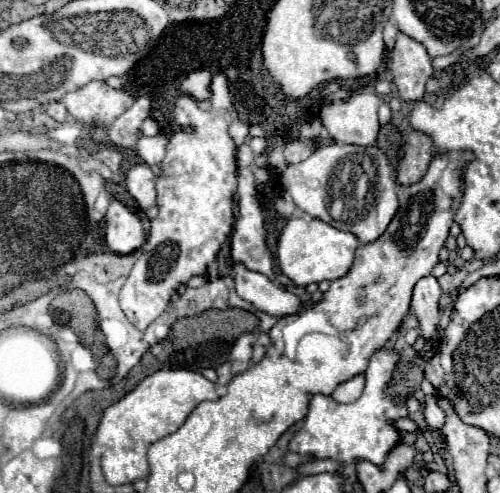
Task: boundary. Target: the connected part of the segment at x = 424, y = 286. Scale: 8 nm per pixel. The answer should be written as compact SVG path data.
M432 275L422 277L416 283L414 295L412 295L412 313L418 317L420 335L426 341L434 343L432 351L436 351L436 347L444 339L444 333L438 327L438 319L440 319L438 299L440 299L440 295L442 295L442 289L440 289L436 277L432 277Z

